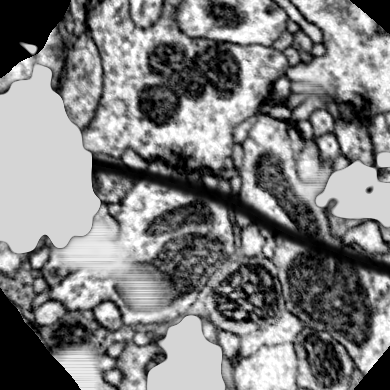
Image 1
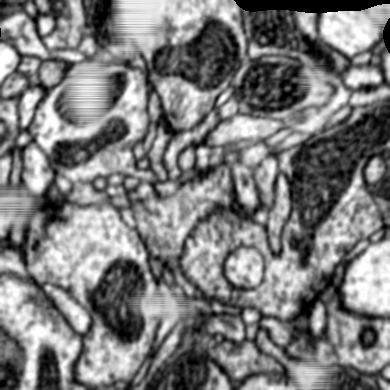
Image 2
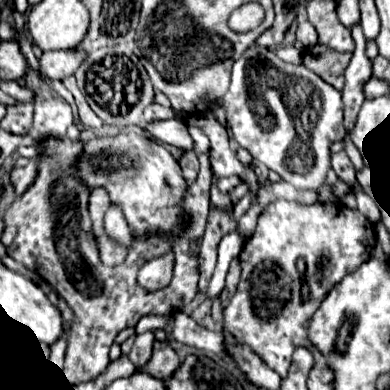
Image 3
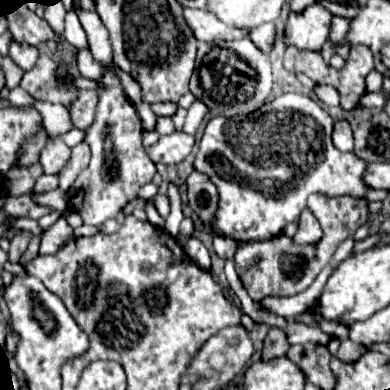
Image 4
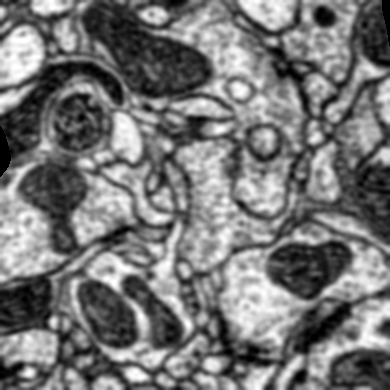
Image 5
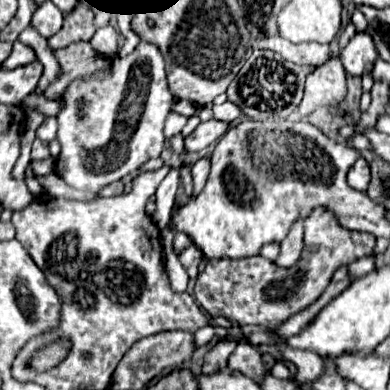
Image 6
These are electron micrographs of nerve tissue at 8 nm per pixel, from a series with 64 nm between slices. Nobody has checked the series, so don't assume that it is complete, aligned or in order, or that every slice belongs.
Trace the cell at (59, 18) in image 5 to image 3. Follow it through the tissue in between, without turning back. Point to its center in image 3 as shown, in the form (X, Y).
(53, 66)

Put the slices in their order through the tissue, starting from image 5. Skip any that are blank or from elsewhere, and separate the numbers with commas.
5, 2, 3, 6, 1, 4

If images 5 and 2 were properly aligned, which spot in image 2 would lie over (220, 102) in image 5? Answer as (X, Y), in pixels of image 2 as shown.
(283, 224)

